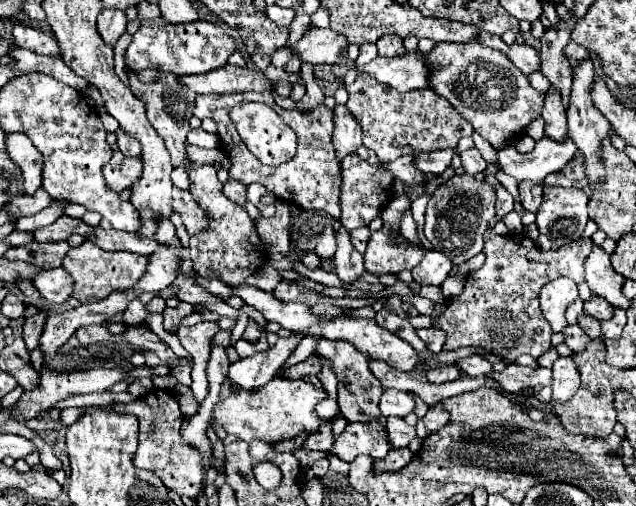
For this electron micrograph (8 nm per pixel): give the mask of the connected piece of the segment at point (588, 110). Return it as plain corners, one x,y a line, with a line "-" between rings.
583,59
575,65
573,69
573,87
571,87
571,103
567,107
567,119
569,119
569,137
575,141
579,151
585,155
585,167
587,167
587,177
591,183
599,181
603,177
603,163
599,161
599,145
601,139
607,137
607,129
611,129
609,121
603,117
603,113
593,105
591,99
591,89
595,85
595,67
591,59

